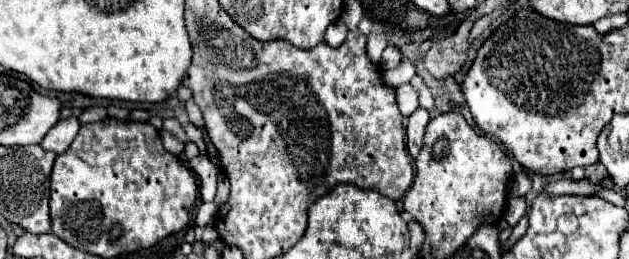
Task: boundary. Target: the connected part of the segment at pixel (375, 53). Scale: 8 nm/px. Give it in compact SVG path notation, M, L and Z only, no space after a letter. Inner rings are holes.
M371 33L369 37L367 37L367 57L375 63L375 65L379 65L379 61L381 61L381 53L383 53L383 49L387 47L387 37L385 37L385 33Z

